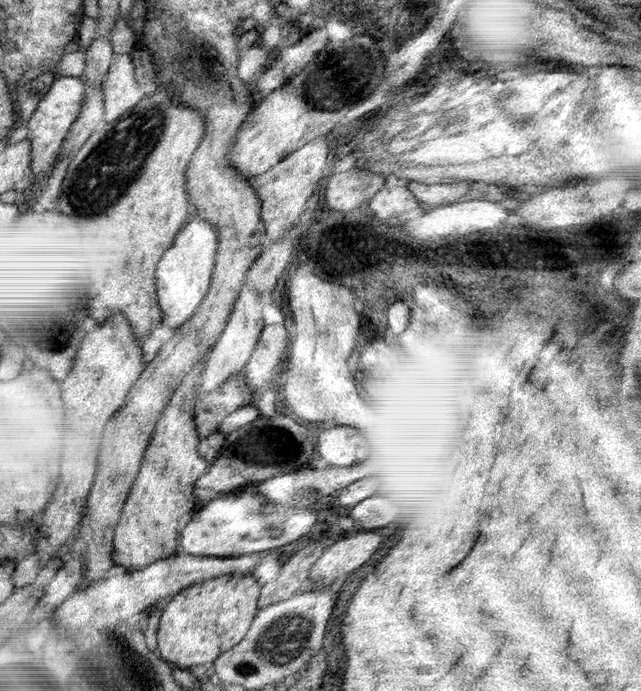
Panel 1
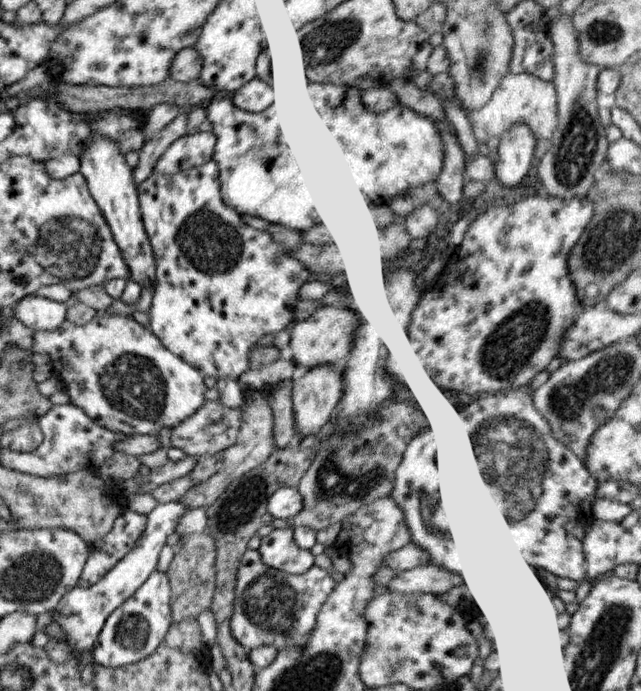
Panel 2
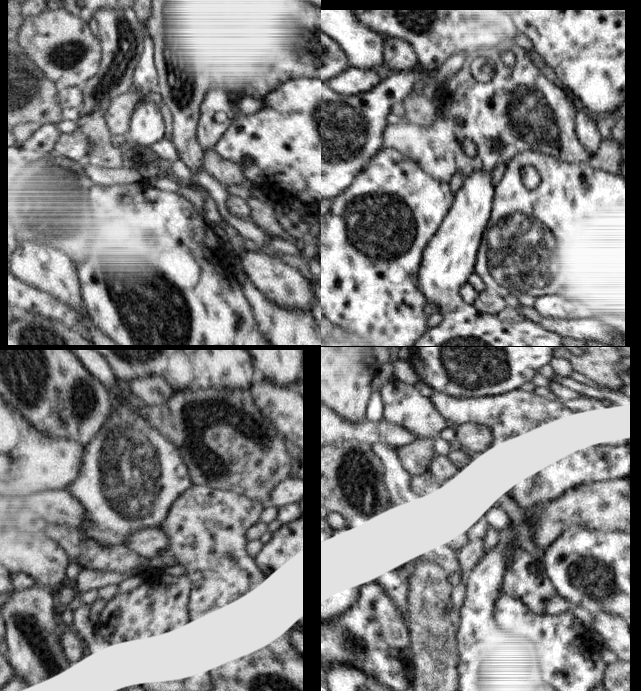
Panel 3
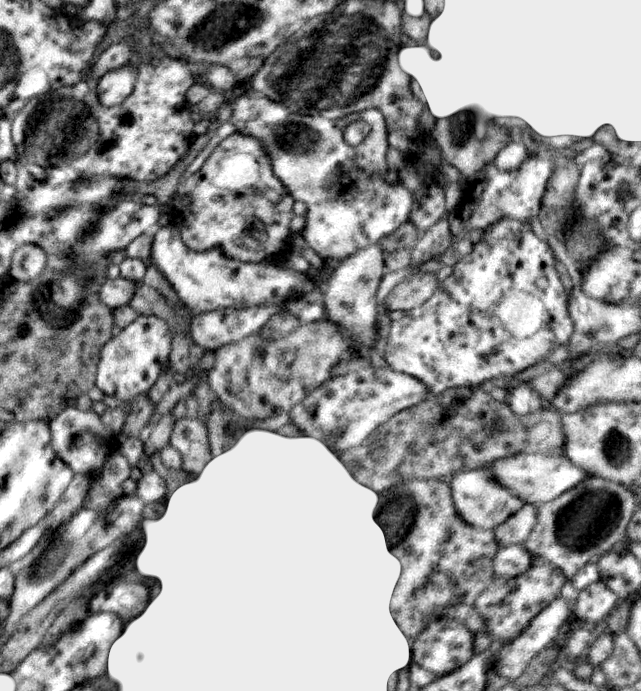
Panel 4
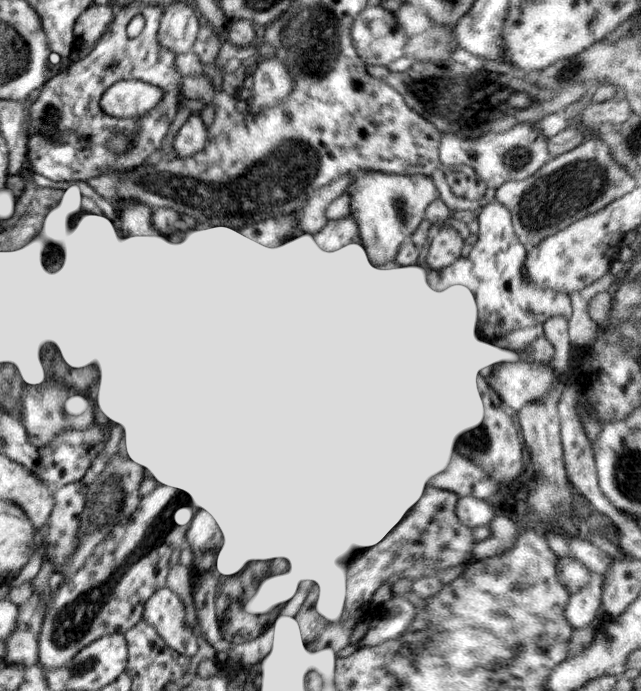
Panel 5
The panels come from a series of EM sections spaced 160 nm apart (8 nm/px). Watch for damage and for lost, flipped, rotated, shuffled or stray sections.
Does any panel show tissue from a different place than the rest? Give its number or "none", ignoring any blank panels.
1

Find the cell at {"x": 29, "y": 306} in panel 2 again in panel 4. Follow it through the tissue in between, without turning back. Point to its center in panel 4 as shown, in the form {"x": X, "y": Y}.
{"x": 28, "y": 262}

